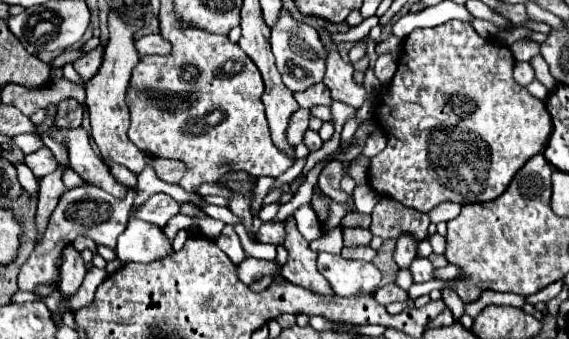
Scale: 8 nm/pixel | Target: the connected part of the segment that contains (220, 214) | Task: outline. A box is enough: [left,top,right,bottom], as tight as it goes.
[194,203,243,225]

